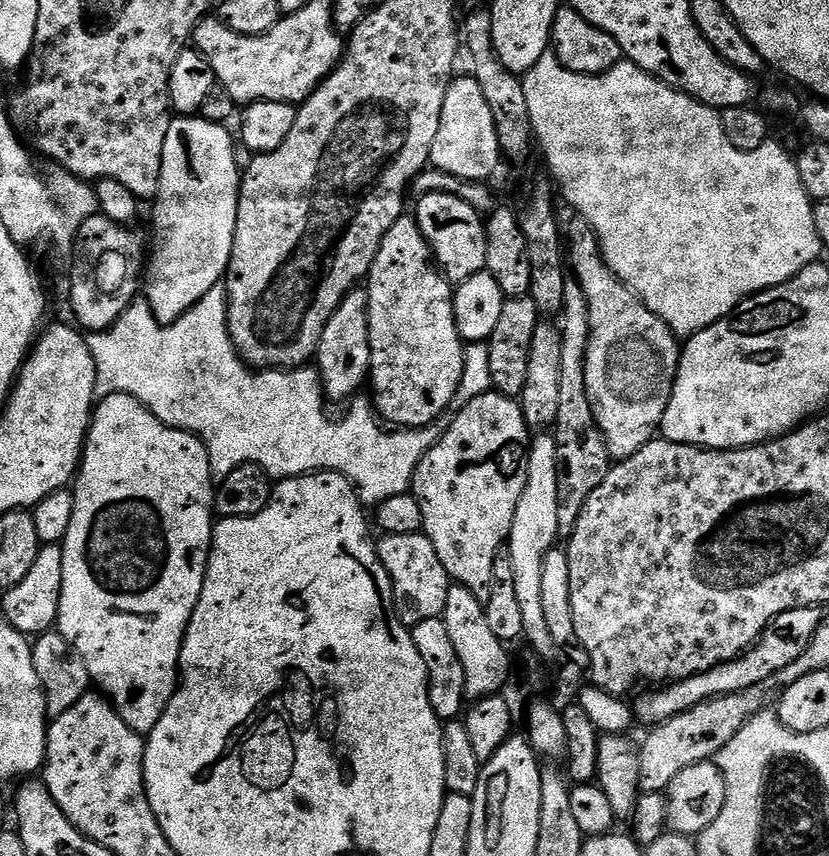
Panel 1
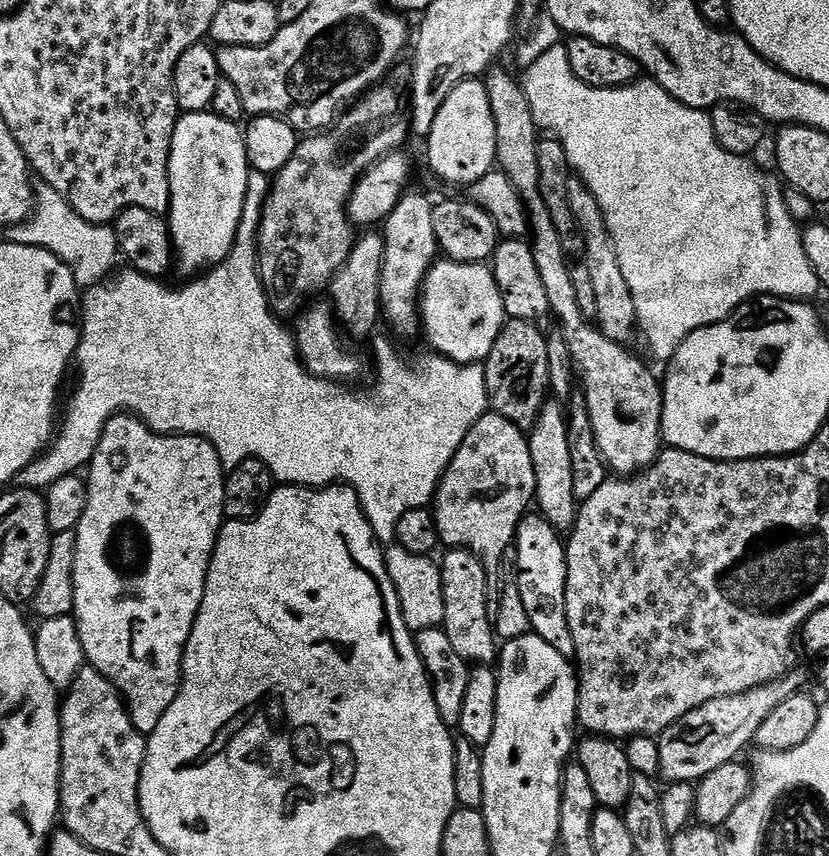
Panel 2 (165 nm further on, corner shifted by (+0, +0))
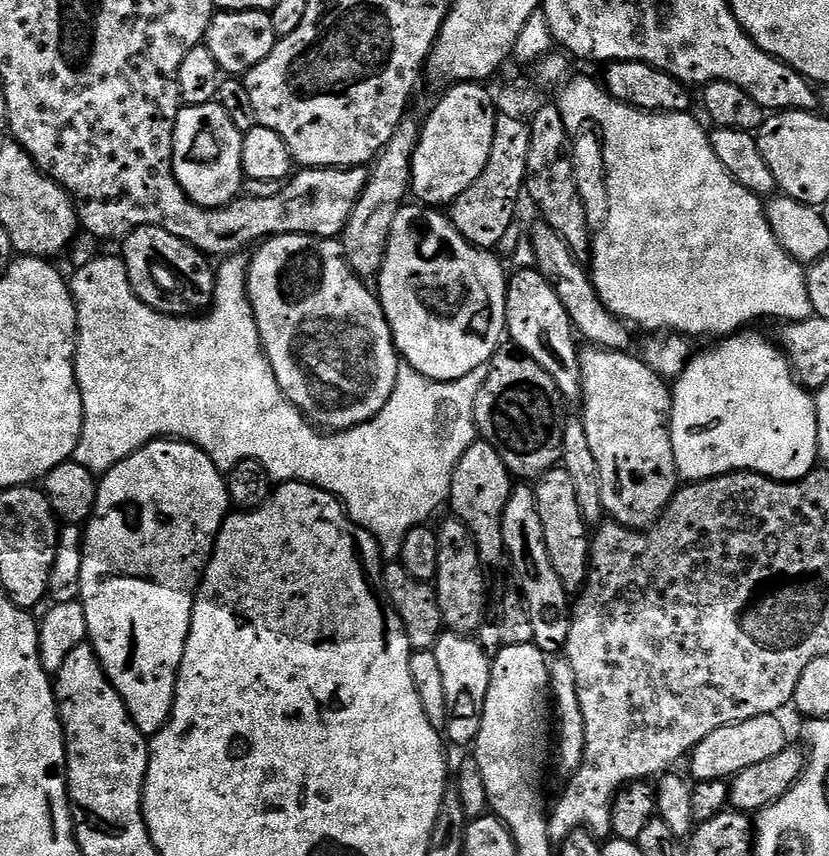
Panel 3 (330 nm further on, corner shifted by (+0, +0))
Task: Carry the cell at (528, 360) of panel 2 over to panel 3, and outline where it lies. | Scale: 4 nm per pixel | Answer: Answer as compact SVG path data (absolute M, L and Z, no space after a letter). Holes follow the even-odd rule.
M515 346L497 348L486 367L486 382L482 382L482 390L478 390L478 398L474 402L474 418L479 439L500 451L502 462L506 462L513 477L524 482L535 482L560 464L566 401L561 396L554 378L550 378L550 374L546 374L546 370L542 370L542 366L534 362L534 358L530 358Z

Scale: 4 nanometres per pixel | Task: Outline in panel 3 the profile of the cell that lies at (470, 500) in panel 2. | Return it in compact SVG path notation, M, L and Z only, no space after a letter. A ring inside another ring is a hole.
M477 439L476 443L469 446L462 454L462 458L458 462L458 466L454 470L454 478L452 479L452 495L450 497L450 508L454 511L455 519L460 520L474 534L476 545L478 546L478 554L480 561L485 566L492 566L501 559L505 559L504 535L502 534L502 518L506 510L506 502L510 498L514 487L514 477L508 471L506 462L502 462L500 451L494 446L490 446L485 440Z

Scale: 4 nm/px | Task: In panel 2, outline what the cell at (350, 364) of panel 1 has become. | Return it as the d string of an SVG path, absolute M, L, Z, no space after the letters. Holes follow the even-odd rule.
M376 230L365 232L368 232L365 236L357 235L355 237L344 265L336 272L330 285L330 293L332 292L330 307L339 327L349 337L351 337L350 335L371 337L377 331L376 323L381 323L382 320L380 279L382 278L382 262L384 261L384 237Z

